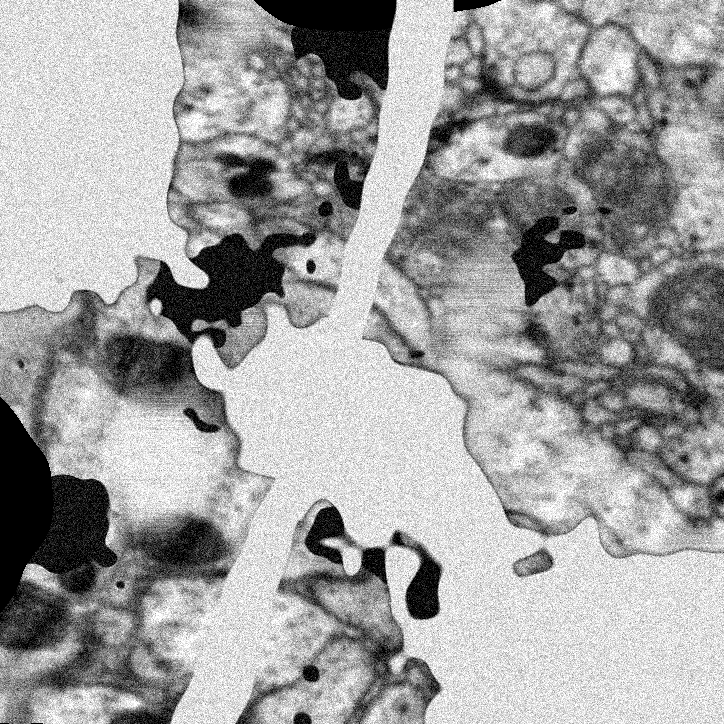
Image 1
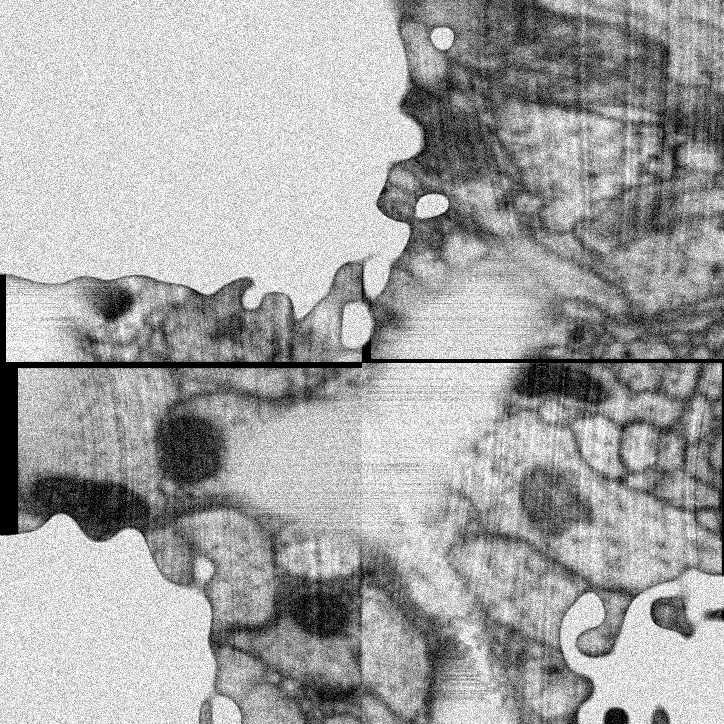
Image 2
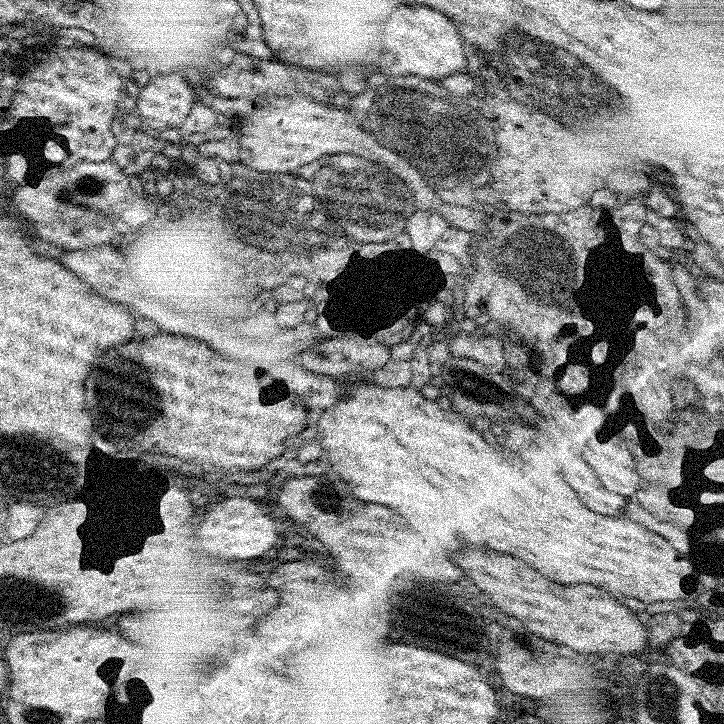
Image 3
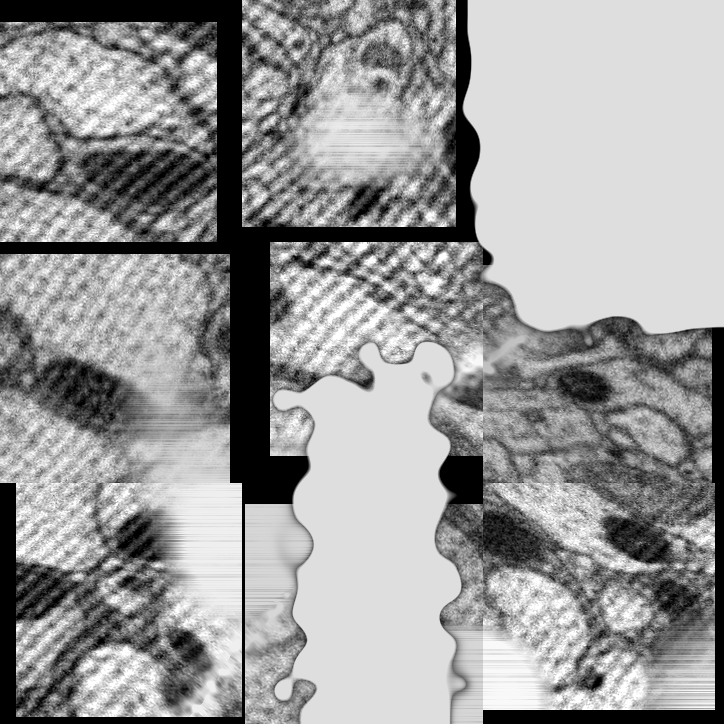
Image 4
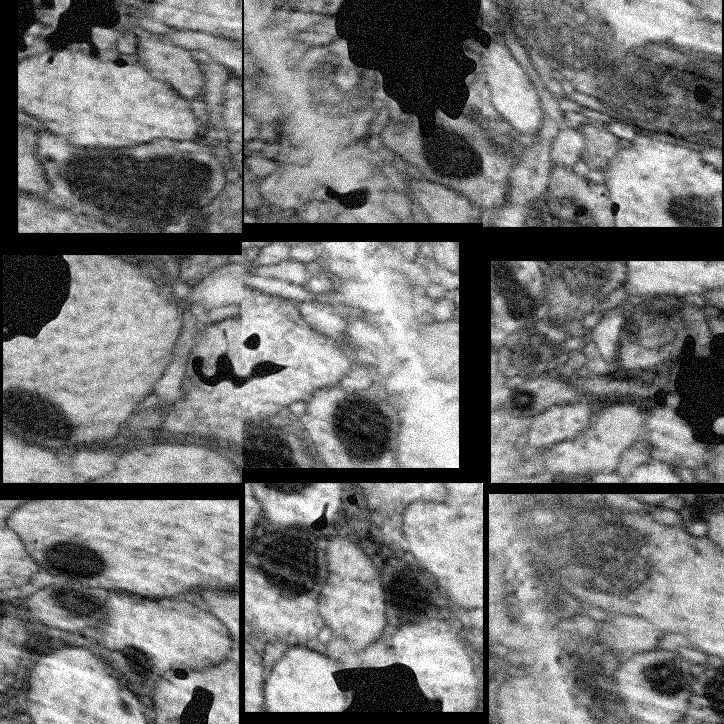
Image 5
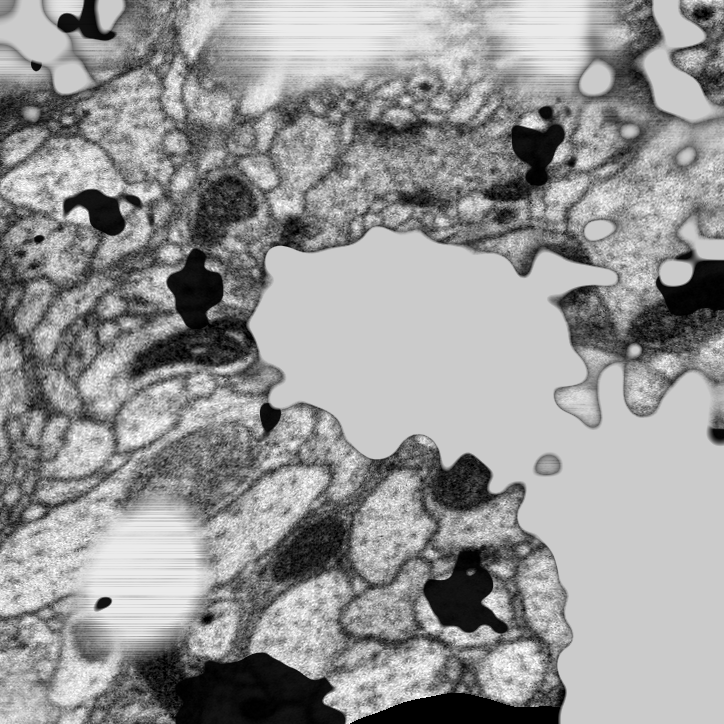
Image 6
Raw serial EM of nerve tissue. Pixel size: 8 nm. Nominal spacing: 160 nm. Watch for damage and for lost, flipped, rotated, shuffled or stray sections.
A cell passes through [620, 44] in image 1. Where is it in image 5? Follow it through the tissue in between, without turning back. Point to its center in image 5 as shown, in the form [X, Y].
[515, 99]

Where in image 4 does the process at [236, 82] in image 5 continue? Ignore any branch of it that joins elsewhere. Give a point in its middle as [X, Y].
[264, 83]

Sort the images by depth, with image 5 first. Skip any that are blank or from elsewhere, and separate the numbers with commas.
5, 4, 6, 2, 3, 1

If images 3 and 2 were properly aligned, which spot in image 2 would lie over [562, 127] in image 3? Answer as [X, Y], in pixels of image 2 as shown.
[598, 108]

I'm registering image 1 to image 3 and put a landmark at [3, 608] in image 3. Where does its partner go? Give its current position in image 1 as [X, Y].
[146, 547]

